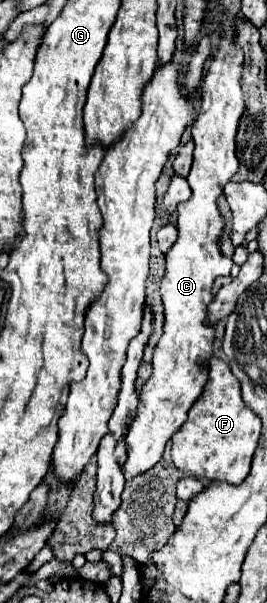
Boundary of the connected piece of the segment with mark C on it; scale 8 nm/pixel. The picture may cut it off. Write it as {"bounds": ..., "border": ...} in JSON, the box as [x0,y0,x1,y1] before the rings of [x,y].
{"bounds":[124,20,244,480],"border":[[[230,20],[220,24],[220,42],[218,42],[216,54],[212,58],[212,64],[210,64],[206,76],[202,78],[202,82],[198,86],[200,110],[198,110],[198,116],[192,124],[192,140],[196,144],[196,148],[194,148],[194,164],[192,164],[192,170],[188,174],[192,198],[188,202],[182,202],[176,210],[178,212],[178,242],[166,254],[166,274],[164,274],[162,288],[160,288],[160,296],[162,296],[164,310],[166,310],[164,334],[154,348],[154,358],[152,358],[154,374],[142,386],[138,416],[128,430],[128,458],[124,462],[124,478],[126,480],[132,480],[134,476],[148,472],[150,468],[154,468],[162,460],[162,452],[164,452],[166,442],[184,424],[190,406],[202,394],[204,384],[208,380],[208,372],[204,368],[200,368],[200,360],[208,360],[212,356],[212,342],[214,342],[214,328],[204,324],[204,320],[208,316],[208,304],[214,298],[210,288],[218,276],[228,276],[230,268],[232,268],[232,260],[226,258],[224,254],[220,254],[220,250],[218,250],[218,238],[222,234],[224,222],[222,222],[222,216],[218,212],[216,200],[222,194],[220,192],[222,184],[226,184],[238,170],[236,132],[238,132],[240,116],[244,112],[244,98],[242,98],[242,90],[240,90],[240,70],[242,70],[244,58],[240,54],[240,46],[234,46],[234,38],[236,38],[234,30],[236,30],[236,26]]]}

